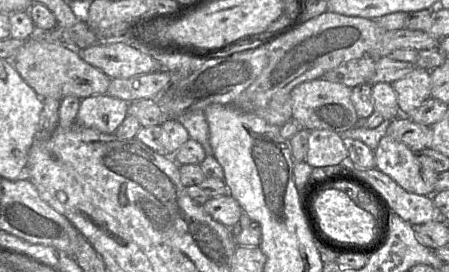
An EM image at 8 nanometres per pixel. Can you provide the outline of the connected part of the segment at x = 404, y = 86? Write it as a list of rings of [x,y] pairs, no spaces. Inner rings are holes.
[[[416,67],[404,78],[392,83],[397,94],[400,114],[407,116],[431,97],[430,71]]]

